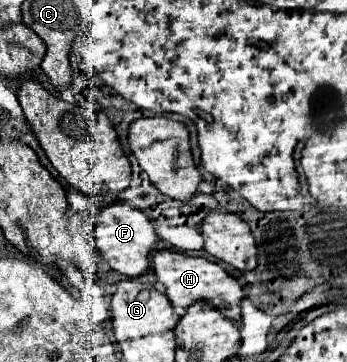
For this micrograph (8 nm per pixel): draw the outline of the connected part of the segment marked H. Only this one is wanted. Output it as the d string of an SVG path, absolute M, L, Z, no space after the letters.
M155 251L153 253L153 271L157 281L161 281L167 289L167 297L175 307L187 309L195 301L205 301L211 307L219 309L227 319L239 321L241 319L241 301L243 301L243 287L231 277L223 267L217 263L203 259L203 257L187 257L185 253L177 251Z

